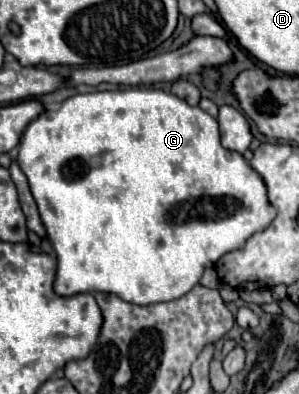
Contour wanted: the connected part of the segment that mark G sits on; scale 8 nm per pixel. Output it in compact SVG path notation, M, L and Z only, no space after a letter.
M126 88L116 92L90 92L76 94L62 102L58 110L46 110L34 118L20 140L20 150L16 162L28 178L32 196L36 200L42 224L48 232L48 238L54 246L58 258L58 272L54 282L54 292L58 296L74 296L82 292L110 292L120 296L126 302L148 306L158 302L170 302L182 298L190 292L202 278L206 266L216 264L218 258L226 252L238 250L244 242L258 230L264 230L274 220L274 208L268 204L266 186L262 178L250 168L242 154L222 148L218 122L198 106L182 102L182 98L154 88Z

